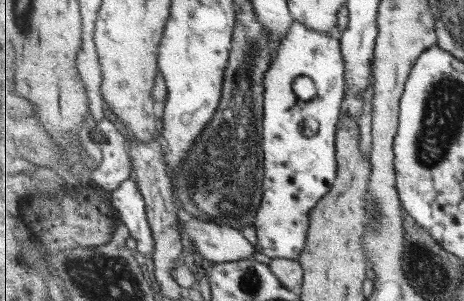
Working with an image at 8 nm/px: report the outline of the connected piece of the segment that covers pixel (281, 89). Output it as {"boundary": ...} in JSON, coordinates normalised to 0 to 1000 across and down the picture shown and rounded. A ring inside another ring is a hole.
{"boundary":[[[634,70],[619,123],[595,166],[584,229],[573,243],[567,395],[567,505],[573,522],[573,568],[567,661],[550,721],[550,761],[558,787],[552,817],[556,834],[584,857],[647,860],[668,767],[670,704],[683,684],[683,671],[696,668],[696,658],[718,628],[728,578],[724,475],[746,322],[746,236],[733,123],[679,103],[670,90],[657,90],[644,70]],[[653,249],[666,256],[681,292],[681,312],[668,336],[644,329],[640,309],[631,302],[636,262]]]}

